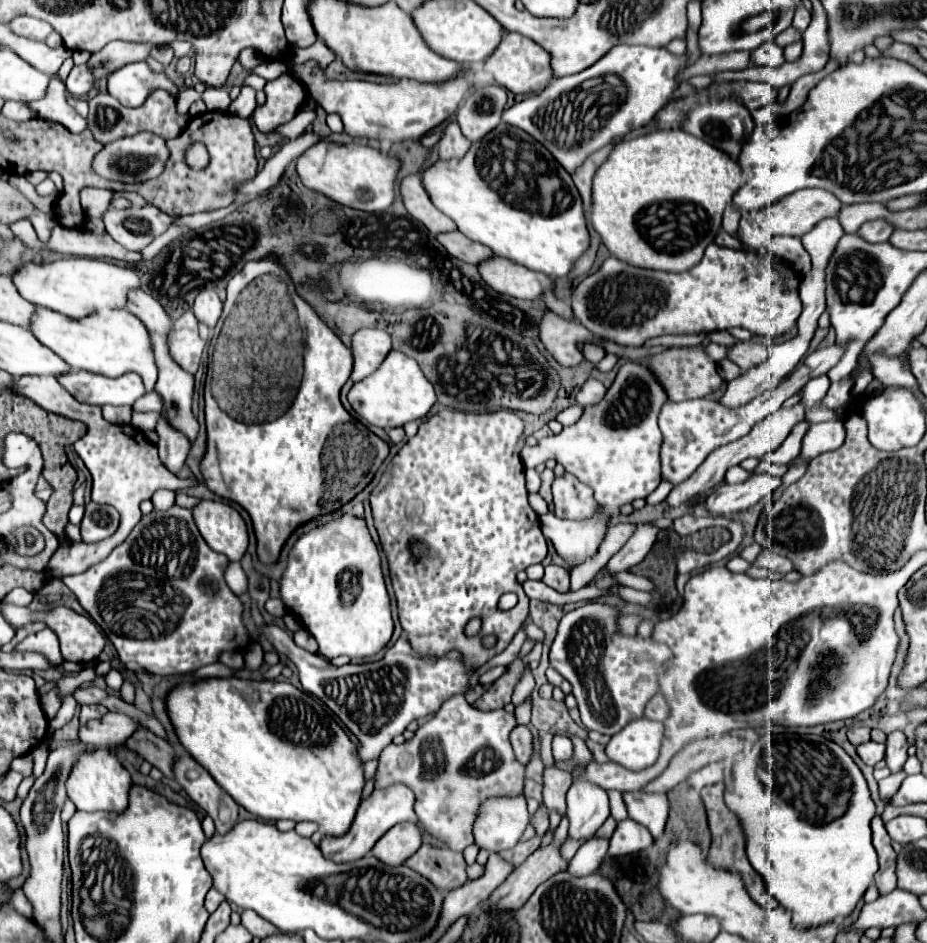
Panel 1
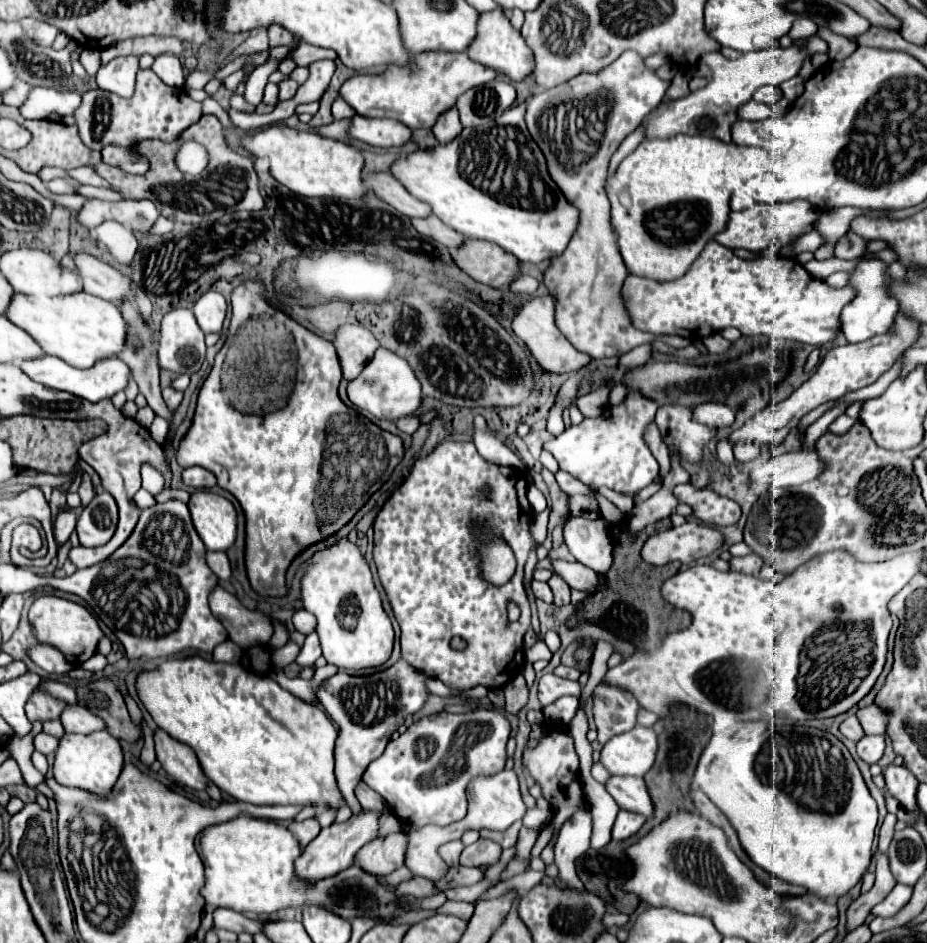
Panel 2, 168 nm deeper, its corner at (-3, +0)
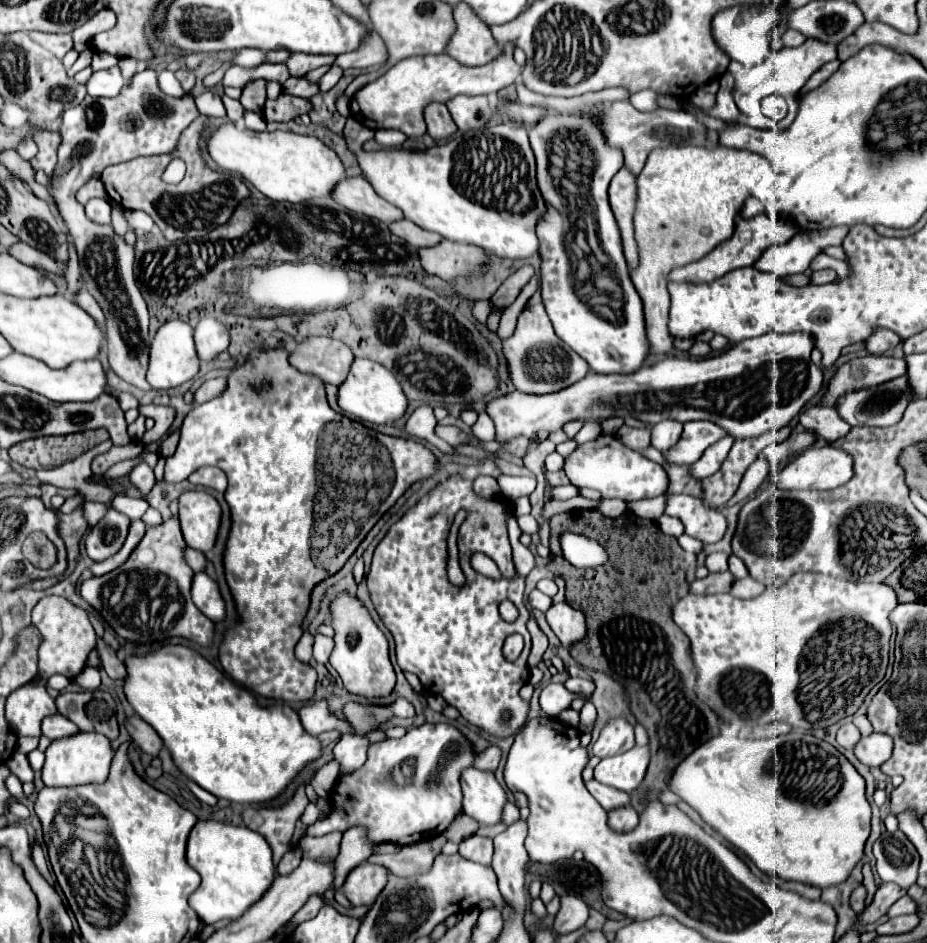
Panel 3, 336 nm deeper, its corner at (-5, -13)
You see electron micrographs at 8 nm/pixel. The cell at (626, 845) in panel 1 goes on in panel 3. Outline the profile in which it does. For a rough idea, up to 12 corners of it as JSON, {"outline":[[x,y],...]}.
{"outline":[[633,808],[609,812],[613,832],[631,832],[639,824]]}

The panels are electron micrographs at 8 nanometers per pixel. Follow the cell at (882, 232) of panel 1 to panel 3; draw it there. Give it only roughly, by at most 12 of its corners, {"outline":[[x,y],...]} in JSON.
{"outline":[[831,268],[811,274],[811,284],[829,284],[835,280]]}

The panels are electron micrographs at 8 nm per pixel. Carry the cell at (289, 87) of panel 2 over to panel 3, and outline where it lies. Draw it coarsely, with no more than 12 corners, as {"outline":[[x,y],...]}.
{"outline":[[281,94],[267,100],[267,122],[289,122],[307,114],[309,100]]}

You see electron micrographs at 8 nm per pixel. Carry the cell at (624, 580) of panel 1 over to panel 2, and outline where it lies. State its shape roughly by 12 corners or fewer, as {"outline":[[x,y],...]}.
{"outline":[[569,517],[563,539],[579,563],[599,575],[613,561],[605,519]]}

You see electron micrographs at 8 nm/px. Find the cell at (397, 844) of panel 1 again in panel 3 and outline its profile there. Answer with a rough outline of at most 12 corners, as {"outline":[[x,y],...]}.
{"outline":[[363,862],[349,872],[343,892],[353,906],[371,906],[389,870]]}

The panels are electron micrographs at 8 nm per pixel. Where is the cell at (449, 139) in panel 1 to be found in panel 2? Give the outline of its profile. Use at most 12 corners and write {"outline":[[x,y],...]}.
{"outline":[[455,107],[441,113],[433,125],[439,143],[449,143],[461,133]]}

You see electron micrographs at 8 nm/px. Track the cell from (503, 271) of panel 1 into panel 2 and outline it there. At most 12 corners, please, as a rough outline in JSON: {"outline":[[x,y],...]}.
{"outline":[[465,239],[451,257],[461,271],[505,289],[519,261],[489,241]]}

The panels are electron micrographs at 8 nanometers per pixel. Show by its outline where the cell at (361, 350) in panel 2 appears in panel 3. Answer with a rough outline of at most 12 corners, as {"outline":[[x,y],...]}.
{"outline":[[335,338],[297,342],[289,362],[333,386],[347,380],[353,350]]}

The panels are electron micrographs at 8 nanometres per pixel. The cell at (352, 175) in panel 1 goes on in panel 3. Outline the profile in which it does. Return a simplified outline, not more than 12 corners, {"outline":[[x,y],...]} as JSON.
{"outline":[[223,124],[211,158],[277,202],[331,196],[341,158],[315,136]]}

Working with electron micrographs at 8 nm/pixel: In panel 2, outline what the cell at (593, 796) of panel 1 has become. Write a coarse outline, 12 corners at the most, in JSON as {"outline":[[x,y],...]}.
{"outline":[[585,805],[561,827],[555,843],[559,881],[585,889],[575,859],[589,849],[591,813]]}

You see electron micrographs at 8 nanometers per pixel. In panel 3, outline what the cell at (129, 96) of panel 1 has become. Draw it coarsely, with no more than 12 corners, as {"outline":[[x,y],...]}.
{"outline":[[119,66],[99,70],[87,82],[95,98],[115,98],[125,80]]}

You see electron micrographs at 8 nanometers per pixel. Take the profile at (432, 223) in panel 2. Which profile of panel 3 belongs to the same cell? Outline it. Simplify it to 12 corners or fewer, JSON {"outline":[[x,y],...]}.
{"outline":[[411,220],[389,226],[391,232],[415,248],[437,246],[437,232],[419,228]]}

